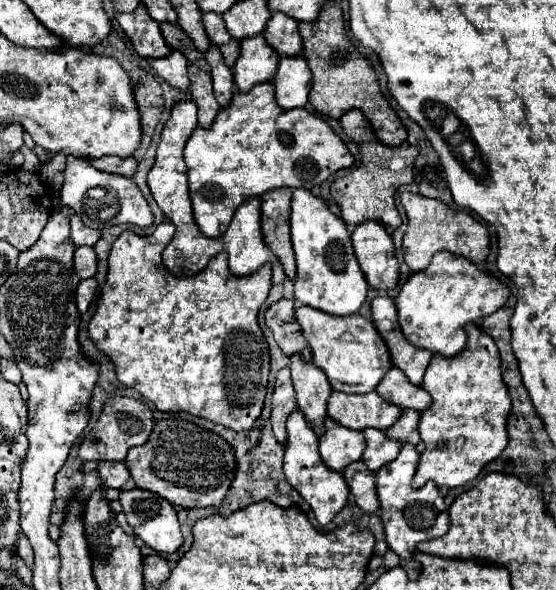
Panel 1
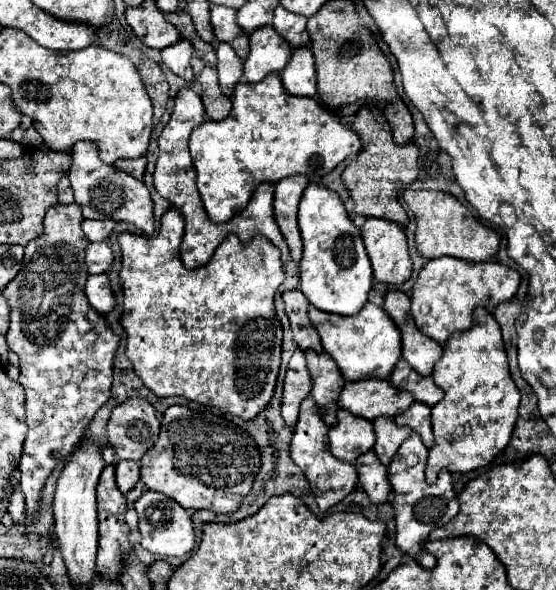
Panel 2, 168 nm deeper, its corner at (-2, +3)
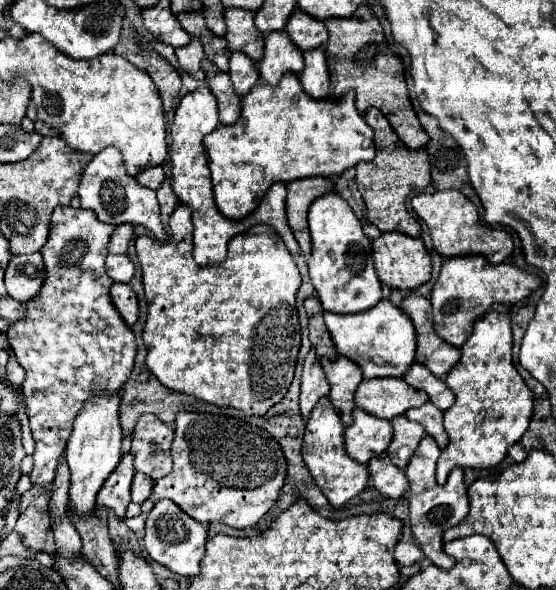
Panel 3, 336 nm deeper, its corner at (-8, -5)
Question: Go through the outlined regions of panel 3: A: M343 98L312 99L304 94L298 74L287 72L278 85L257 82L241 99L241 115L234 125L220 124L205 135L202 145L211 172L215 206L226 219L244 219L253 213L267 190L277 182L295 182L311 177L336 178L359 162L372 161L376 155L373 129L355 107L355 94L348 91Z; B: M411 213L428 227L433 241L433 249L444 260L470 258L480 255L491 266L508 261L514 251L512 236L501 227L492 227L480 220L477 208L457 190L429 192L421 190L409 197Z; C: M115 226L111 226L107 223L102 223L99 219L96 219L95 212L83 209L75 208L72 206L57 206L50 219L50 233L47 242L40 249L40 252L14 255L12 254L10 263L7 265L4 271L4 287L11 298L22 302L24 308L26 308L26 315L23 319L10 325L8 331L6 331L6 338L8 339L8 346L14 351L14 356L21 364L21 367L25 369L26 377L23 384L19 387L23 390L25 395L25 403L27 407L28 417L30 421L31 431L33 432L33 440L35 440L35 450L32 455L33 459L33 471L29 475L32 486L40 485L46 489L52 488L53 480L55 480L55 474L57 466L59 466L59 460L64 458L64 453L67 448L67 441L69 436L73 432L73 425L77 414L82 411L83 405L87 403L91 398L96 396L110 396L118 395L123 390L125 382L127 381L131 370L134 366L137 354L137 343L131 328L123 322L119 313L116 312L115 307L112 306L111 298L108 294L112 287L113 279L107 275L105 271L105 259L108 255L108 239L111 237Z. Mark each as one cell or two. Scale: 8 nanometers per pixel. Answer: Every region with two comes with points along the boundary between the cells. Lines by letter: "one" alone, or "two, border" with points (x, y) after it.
A: one
B: one
C: two, border (40, 252), (43, 262), (43, 280), (38, 292), (22, 302)

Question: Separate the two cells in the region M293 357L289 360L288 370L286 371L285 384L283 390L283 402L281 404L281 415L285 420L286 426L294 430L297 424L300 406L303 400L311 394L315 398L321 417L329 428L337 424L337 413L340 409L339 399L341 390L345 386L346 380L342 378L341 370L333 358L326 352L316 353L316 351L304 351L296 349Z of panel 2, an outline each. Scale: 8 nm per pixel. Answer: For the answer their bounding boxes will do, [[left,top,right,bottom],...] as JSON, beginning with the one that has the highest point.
[[281,348,313,430],[304,350,346,427]]

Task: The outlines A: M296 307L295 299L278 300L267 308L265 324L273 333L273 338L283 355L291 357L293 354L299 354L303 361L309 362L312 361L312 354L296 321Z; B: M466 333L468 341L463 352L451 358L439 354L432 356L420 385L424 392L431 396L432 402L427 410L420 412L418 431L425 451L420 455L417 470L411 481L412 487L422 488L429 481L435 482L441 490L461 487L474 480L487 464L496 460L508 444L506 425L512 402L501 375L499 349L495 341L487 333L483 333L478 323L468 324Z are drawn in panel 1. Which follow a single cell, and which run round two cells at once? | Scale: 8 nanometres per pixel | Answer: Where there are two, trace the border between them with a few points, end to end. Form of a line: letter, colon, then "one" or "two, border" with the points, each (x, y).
A: one
B: one

